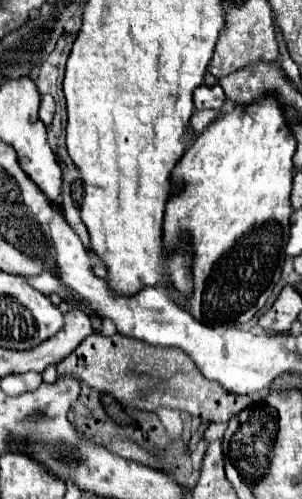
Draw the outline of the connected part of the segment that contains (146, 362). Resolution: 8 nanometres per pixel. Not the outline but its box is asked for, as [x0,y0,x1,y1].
[57,333,253,421]

